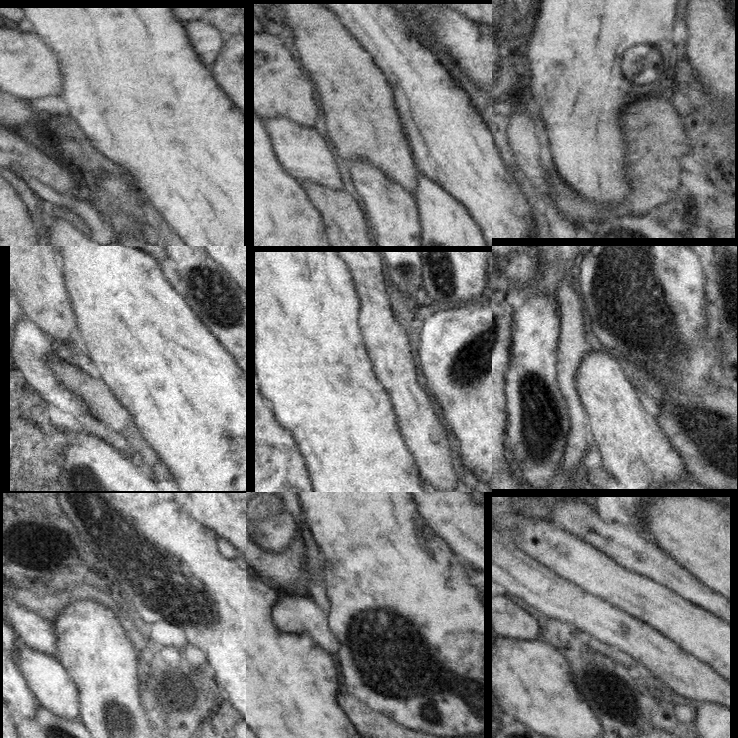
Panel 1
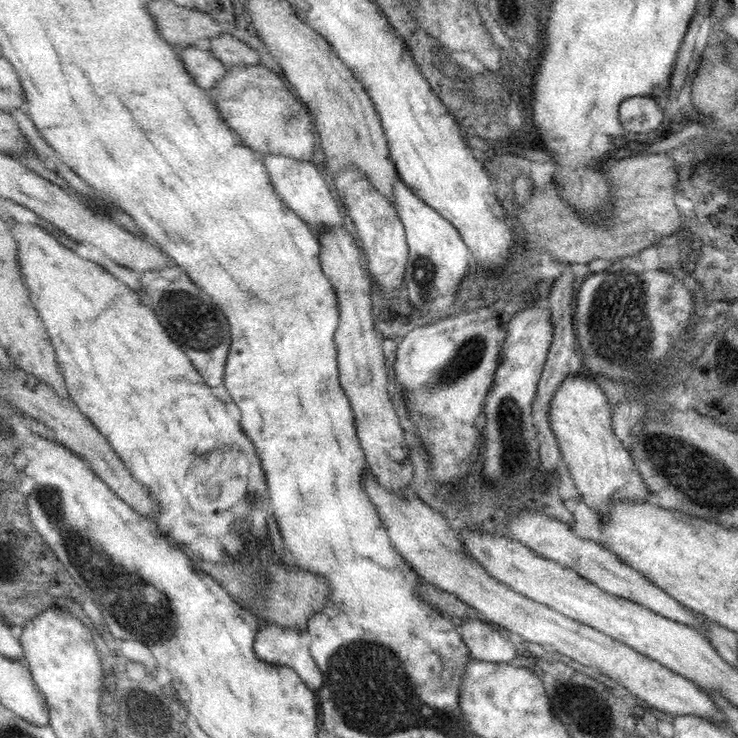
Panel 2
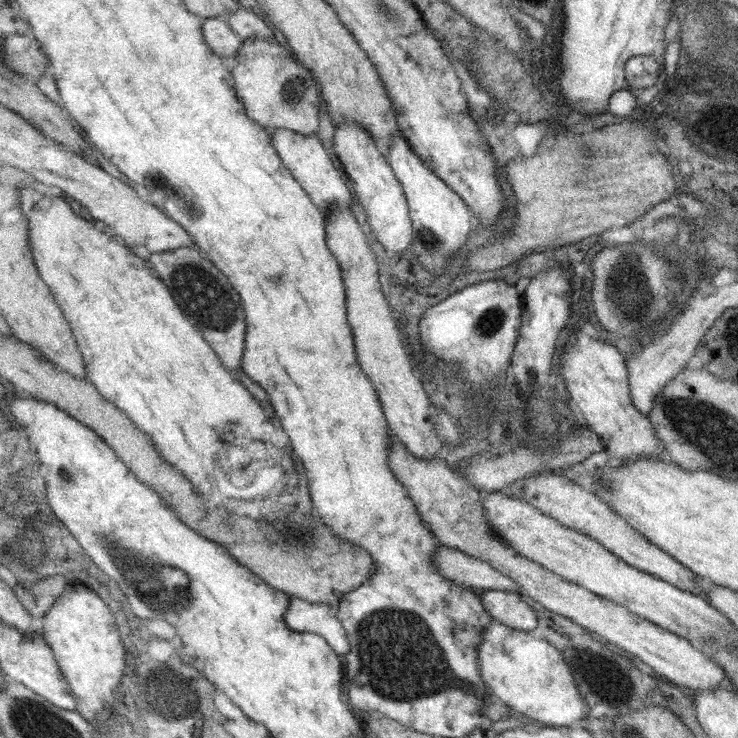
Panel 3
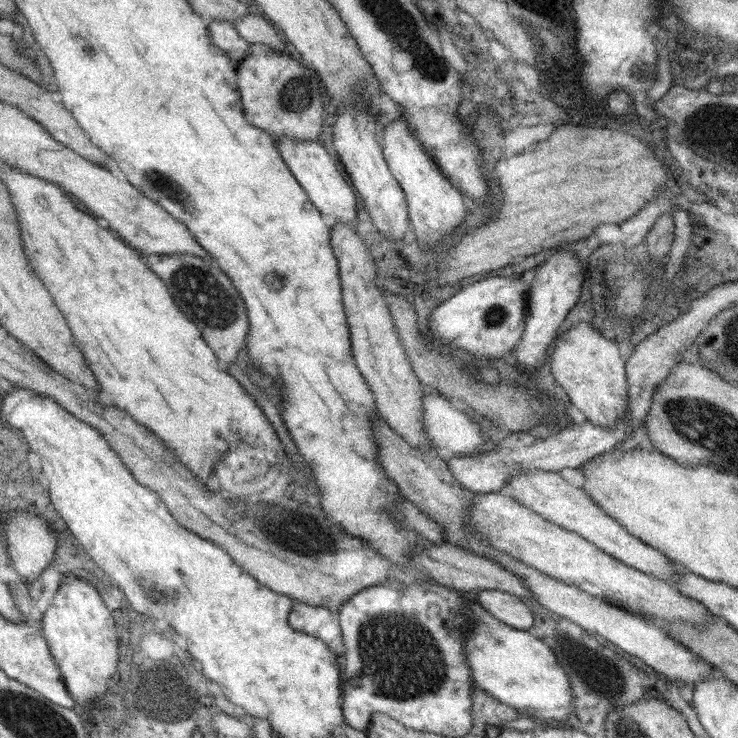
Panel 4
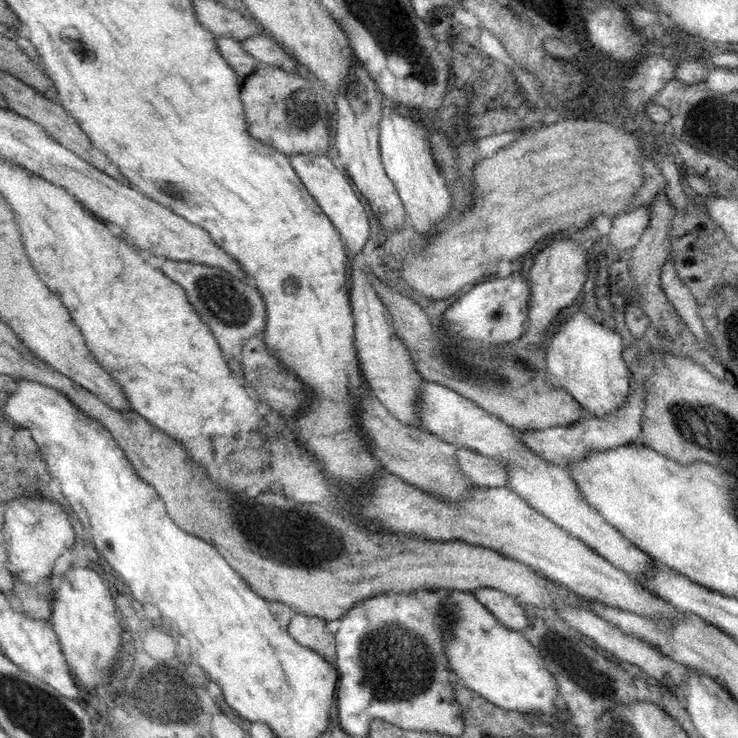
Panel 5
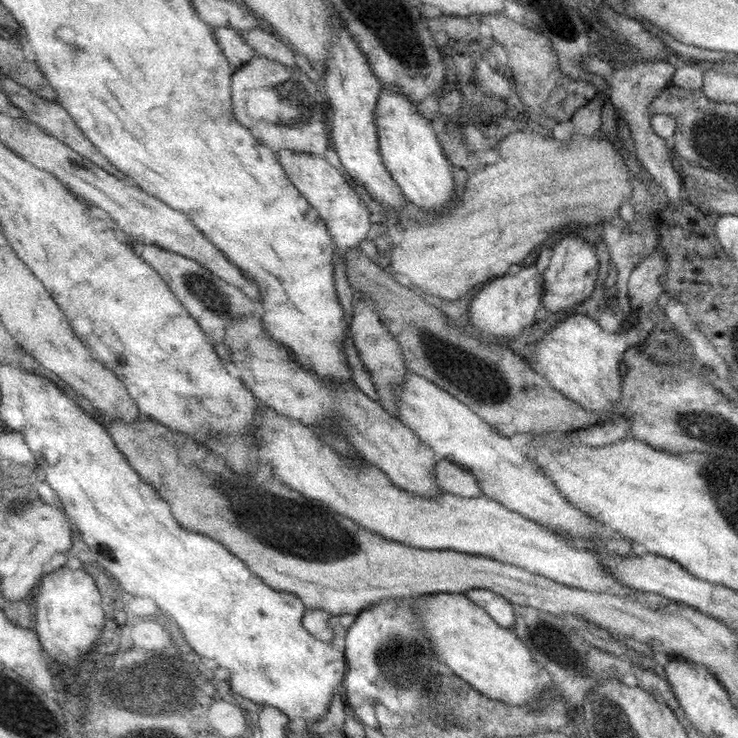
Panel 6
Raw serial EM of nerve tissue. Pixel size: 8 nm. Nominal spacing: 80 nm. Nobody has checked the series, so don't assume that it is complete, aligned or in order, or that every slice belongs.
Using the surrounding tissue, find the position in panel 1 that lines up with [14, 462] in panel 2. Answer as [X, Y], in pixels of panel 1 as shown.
[41, 440]

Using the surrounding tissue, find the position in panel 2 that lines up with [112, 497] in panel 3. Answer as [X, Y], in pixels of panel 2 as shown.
[91, 516]

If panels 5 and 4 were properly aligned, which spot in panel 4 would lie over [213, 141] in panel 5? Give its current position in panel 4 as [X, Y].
[207, 131]

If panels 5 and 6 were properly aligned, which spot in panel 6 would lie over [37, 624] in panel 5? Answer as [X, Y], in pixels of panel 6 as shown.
[21, 623]

